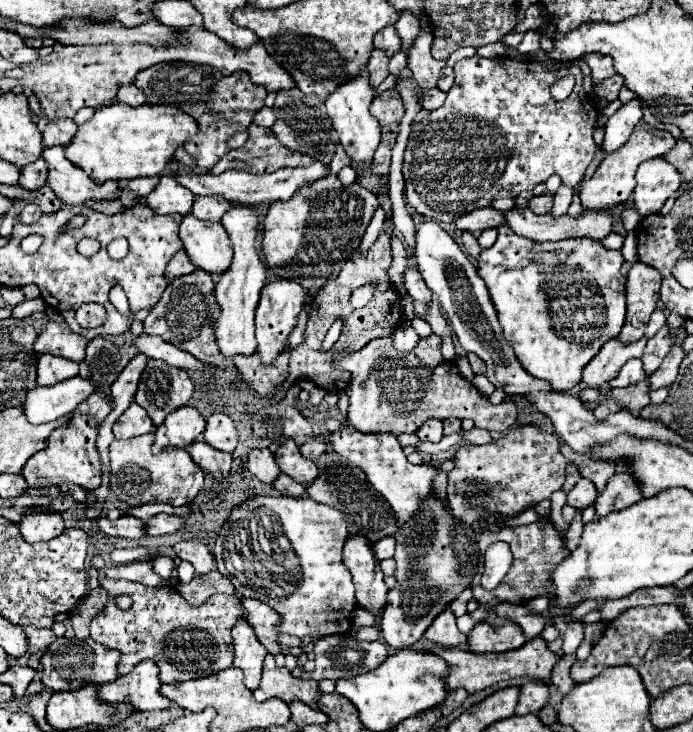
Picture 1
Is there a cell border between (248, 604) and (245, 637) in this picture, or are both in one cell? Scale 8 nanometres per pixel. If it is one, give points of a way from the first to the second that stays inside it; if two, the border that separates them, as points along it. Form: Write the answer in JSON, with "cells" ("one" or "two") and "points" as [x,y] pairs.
{"cells":"two","points":[[241,618],[245,619],[254,628],[258,641],[269,652]]}

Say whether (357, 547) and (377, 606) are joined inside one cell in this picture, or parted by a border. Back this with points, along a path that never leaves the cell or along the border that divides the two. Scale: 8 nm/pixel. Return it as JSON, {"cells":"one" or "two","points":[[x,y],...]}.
{"cells":"one","points":[[354,568]]}

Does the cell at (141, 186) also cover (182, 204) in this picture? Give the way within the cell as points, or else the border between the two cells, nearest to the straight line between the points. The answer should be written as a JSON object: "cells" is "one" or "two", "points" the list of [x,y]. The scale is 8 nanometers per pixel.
{"cells":"two","points":[[143,200],[145,196],[148,196],[156,188],[156,185],[160,182],[160,179],[163,176]]}

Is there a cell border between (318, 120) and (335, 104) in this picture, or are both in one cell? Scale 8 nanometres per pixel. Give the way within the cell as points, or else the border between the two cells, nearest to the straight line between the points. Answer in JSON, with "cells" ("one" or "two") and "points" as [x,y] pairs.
{"cells":"two","points":[[325,100],[325,110],[327,111],[328,117],[332,120],[334,129],[336,129],[337,134],[339,135],[340,145]]}

